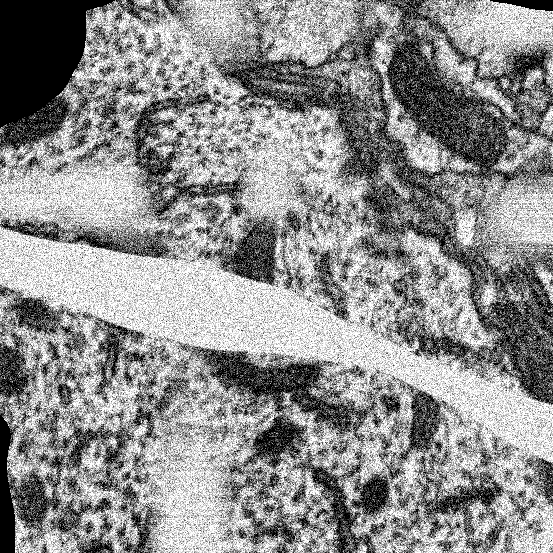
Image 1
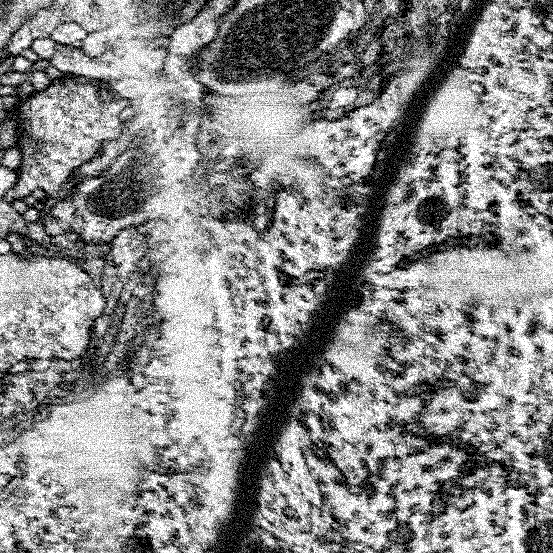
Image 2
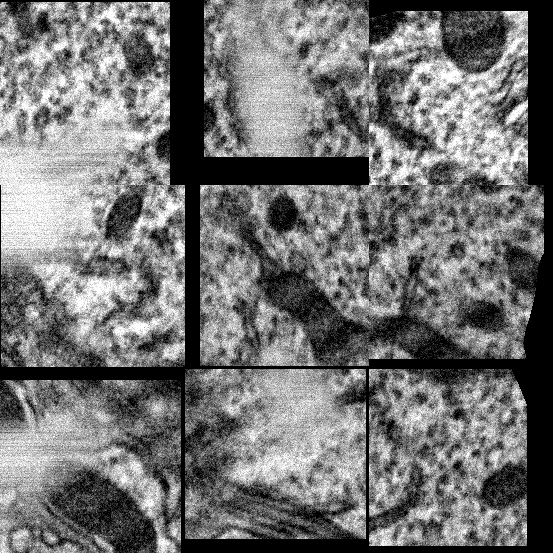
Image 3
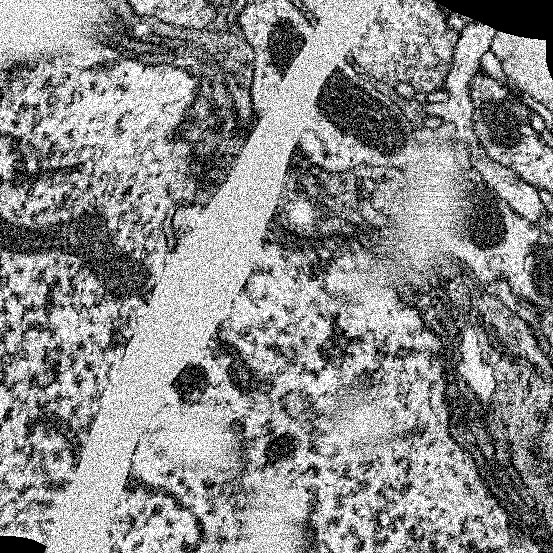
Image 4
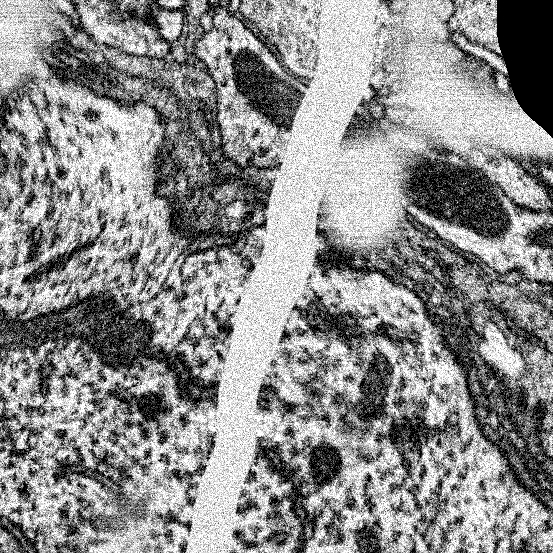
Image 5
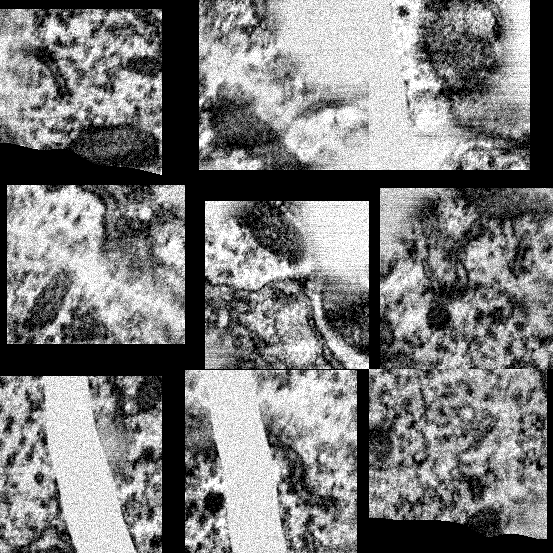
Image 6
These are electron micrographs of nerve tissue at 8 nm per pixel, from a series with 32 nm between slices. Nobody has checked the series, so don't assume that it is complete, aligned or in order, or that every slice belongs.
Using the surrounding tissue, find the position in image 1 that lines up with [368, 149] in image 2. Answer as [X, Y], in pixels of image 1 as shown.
[446, 333]

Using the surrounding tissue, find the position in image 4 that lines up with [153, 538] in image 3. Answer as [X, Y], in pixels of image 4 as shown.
[269, 46]

